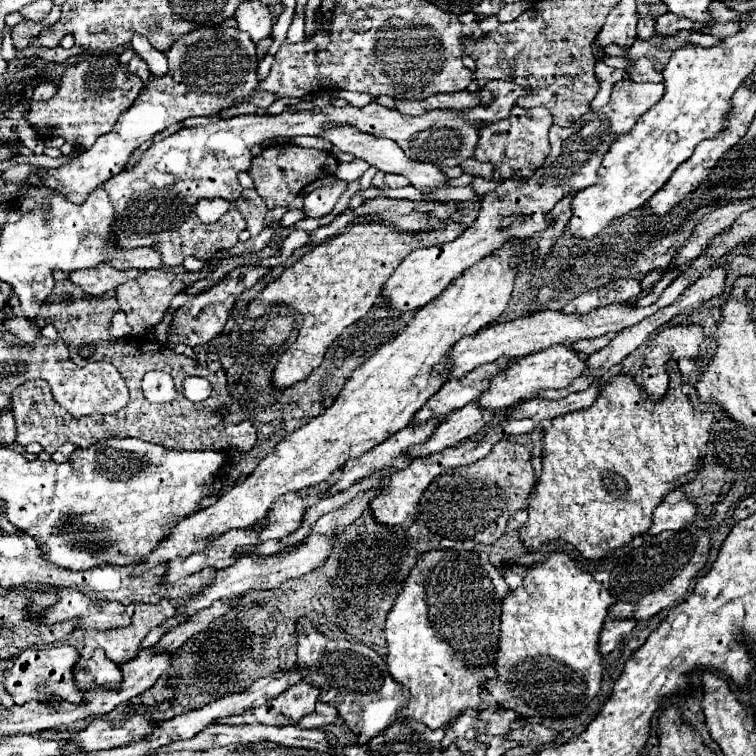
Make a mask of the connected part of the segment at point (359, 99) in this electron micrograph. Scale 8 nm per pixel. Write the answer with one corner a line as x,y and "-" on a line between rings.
344,90
339,91
339,94
337,97
346,100
350,105
357,106
357,107
363,107
376,100
376,97
371,94
349,92

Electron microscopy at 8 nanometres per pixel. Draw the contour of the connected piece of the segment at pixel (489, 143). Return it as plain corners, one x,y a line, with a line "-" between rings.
515,106
511,110
511,116
507,120
499,120
495,124
483,126
481,138
477,142
475,158
477,160
489,160
495,164
493,178
507,180
511,174
519,174
521,178
531,176
539,164
543,164
543,156
549,152
549,140
547,132
553,124
553,118
547,108
519,108

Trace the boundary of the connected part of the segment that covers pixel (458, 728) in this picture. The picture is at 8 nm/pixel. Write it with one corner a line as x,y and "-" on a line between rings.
463,712
463,716
459,716
459,720
455,720
455,724
451,724
445,730
445,738
441,740
441,748
445,750
451,742
455,742
461,736
465,740
473,740
473,738
484,732
485,724
478,717
472,717
469,712

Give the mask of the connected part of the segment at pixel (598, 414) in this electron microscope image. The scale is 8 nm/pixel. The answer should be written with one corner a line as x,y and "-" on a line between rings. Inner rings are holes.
671,360
667,372
669,392
659,404
651,404
649,400
641,402
645,392
635,388
635,380
617,374
601,388
593,406
549,422
551,426
545,428
543,436
543,472
537,480
537,494
529,502
529,520
525,528
521,528
525,548
541,548
541,544
549,540
565,540
585,558
597,560
611,550
631,544
635,536
643,536
651,528
653,510
669,492
683,486
681,476
697,470
701,464
715,422
711,412
699,412
693,408
683,392
677,362

